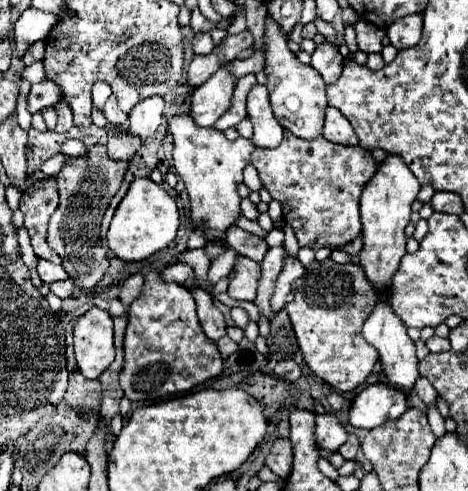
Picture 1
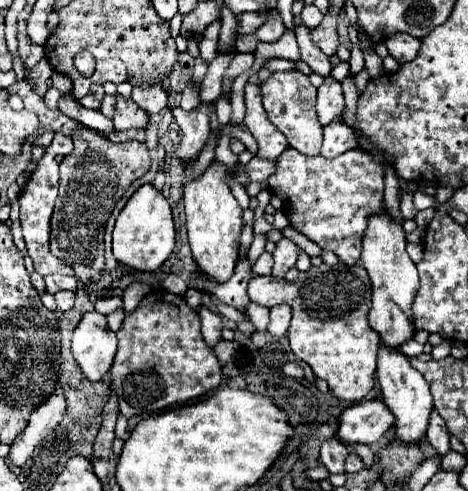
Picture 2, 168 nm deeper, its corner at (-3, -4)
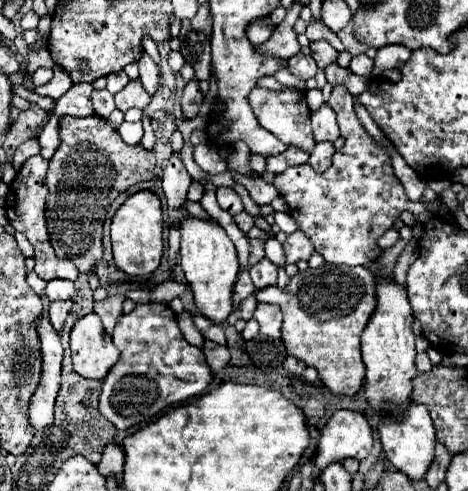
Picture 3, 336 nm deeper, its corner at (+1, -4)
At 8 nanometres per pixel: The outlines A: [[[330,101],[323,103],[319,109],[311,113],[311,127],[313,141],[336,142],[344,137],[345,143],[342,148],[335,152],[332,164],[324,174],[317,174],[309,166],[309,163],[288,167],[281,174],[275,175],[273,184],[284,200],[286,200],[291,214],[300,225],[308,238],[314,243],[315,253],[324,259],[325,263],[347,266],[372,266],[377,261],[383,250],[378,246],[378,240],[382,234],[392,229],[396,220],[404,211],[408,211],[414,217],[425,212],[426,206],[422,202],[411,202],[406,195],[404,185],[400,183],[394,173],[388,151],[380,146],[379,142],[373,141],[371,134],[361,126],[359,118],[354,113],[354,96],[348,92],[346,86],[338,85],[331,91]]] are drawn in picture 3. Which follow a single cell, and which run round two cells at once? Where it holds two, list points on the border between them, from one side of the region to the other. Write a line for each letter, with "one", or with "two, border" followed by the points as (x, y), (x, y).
A: two, border (329, 104), (335, 113), (337, 127), (341, 136)

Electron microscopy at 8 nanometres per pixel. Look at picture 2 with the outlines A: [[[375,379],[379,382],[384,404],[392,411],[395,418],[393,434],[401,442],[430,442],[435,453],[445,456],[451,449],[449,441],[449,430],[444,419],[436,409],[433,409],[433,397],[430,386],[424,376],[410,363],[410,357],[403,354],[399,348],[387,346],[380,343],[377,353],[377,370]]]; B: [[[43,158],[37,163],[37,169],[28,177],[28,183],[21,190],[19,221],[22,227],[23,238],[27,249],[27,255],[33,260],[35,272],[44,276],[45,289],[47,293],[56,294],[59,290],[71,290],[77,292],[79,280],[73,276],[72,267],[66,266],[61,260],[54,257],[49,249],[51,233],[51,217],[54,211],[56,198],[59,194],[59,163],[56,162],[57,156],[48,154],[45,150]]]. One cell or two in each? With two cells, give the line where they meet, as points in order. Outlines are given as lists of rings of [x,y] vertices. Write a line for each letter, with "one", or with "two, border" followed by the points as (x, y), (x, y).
A: two, border (433, 409), (428, 414), (428, 423), (424, 435), (426, 441)
B: two, border (72, 275), (52, 273), (44, 277)

